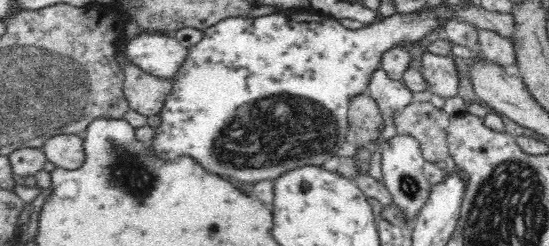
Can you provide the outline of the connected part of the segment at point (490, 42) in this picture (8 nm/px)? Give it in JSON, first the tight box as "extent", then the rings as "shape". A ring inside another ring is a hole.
{"extent":[476,29,515,66],"shape":[[[477,29],[476,49],[492,63],[503,66],[515,64],[515,50],[512,49],[510,39],[497,31]]]}

